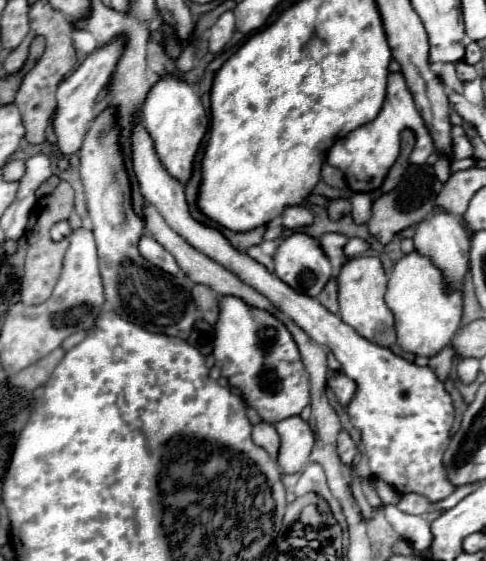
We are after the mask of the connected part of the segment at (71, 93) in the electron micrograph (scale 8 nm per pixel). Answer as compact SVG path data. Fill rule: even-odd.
M116 36L110 42L102 44L92 54L88 54L88 58L58 86L58 94L56 94L58 106L56 106L54 130L56 130L57 145L64 155L73 154L73 151L76 153L80 149L90 120L96 118L96 112L94 112L96 96L108 84L108 80L124 52L124 46L126 46L126 36Z

